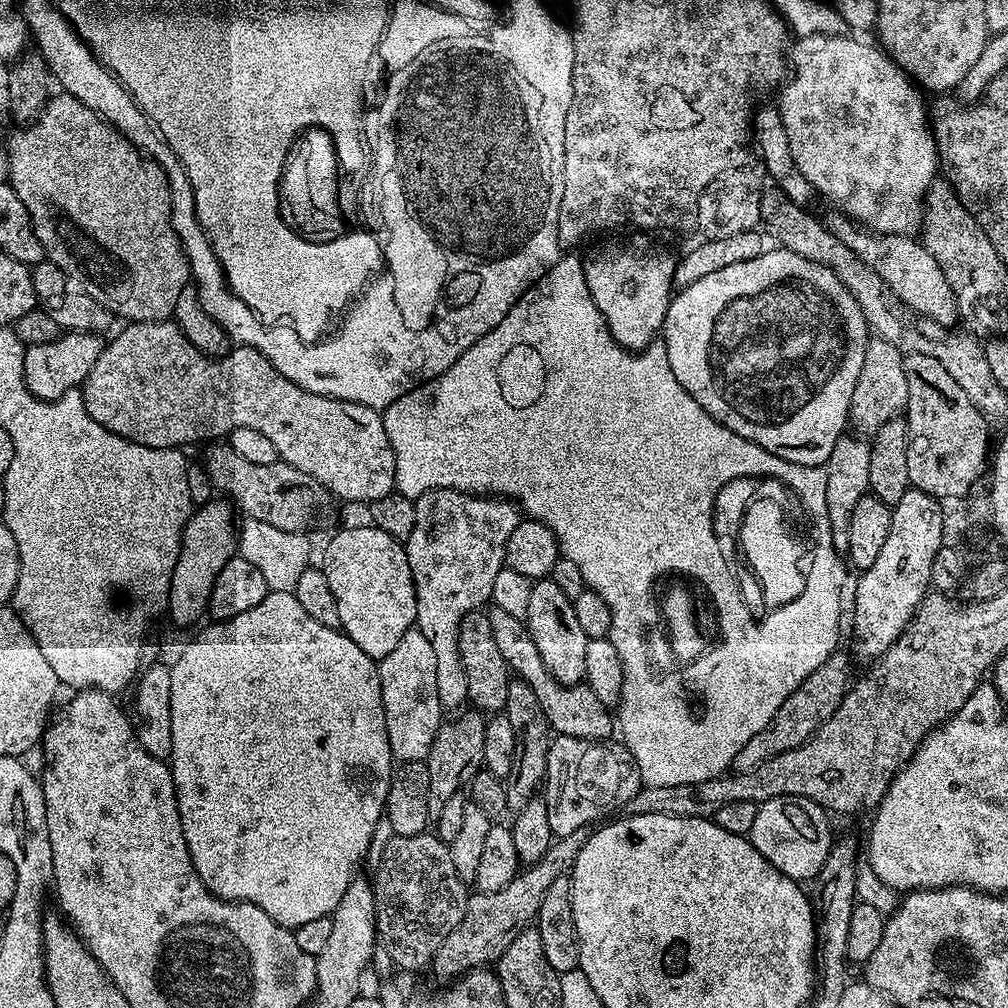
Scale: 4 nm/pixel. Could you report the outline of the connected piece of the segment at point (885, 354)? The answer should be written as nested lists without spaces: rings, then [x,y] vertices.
[[[871,339],[851,398],[849,412],[851,429],[860,436],[868,438],[874,436],[886,422],[897,419],[907,409],[908,400],[904,354],[882,339]]]

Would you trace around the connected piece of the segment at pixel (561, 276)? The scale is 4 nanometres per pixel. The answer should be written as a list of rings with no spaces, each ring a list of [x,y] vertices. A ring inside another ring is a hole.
[[[572,254],[561,255],[560,261],[535,286],[524,291],[524,297],[513,306],[510,314],[506,314],[506,318],[502,318],[502,322],[498,322],[498,326],[494,326],[494,330],[490,330],[490,334],[478,338],[478,342],[474,342],[474,346],[470,346],[470,350],[463,352],[458,358],[458,362],[454,362],[454,366],[450,366],[450,370],[442,373],[437,380],[422,384],[412,392],[407,392],[402,398],[395,400],[389,408],[383,409],[382,415],[386,438],[390,438],[390,446],[394,450],[395,491],[399,495],[415,498],[424,492],[429,492],[431,488],[449,488],[455,492],[466,492],[473,496],[503,498],[515,502],[525,517],[542,522],[552,531],[560,547],[561,557],[574,562],[574,566],[578,566],[579,572],[582,573],[587,591],[598,594],[598,598],[602,598],[602,602],[606,602],[606,606],[610,608],[610,630],[607,639],[611,640],[614,650],[618,650],[618,658],[622,662],[622,674],[624,675],[618,701],[618,709],[620,708],[618,732],[624,735],[622,737],[624,747],[630,750],[634,762],[640,765],[640,778],[645,785],[697,784],[712,780],[716,776],[725,775],[734,762],[738,750],[742,750],[742,746],[746,746],[746,742],[750,742],[750,738],[754,738],[754,734],[767,728],[771,724],[774,714],[778,714],[778,706],[782,706],[782,702],[786,702],[786,698],[790,698],[790,694],[794,694],[794,690],[798,690],[798,686],[802,686],[802,682],[806,678],[810,678],[810,674],[818,666],[822,666],[822,662],[826,662],[826,658],[830,658],[832,652],[837,651],[839,644],[836,643],[840,640],[840,603],[844,600],[845,561],[842,559],[841,553],[836,551],[832,541],[832,531],[828,528],[824,468],[821,466],[798,466],[794,462],[786,462],[782,458],[770,454],[770,450],[762,450],[762,446],[726,430],[726,426],[722,426],[714,417],[706,414],[706,410],[702,410],[702,406],[698,406],[698,402],[694,402],[694,398],[690,398],[690,394],[686,394],[686,390],[682,390],[678,378],[674,378],[674,370],[670,370],[670,362],[663,339],[657,338],[647,348],[633,352],[621,348],[608,332],[608,327],[598,310],[598,306],[594,306],[594,298],[590,298],[590,290],[584,281],[584,264],[581,261],[576,261]],[[712,631],[716,631],[716,633],[709,638],[708,644],[697,646],[696,660],[692,660],[692,648],[688,645],[688,636],[700,636],[703,632]]]

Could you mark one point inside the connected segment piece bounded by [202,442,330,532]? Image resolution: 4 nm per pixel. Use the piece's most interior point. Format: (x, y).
(280, 494)

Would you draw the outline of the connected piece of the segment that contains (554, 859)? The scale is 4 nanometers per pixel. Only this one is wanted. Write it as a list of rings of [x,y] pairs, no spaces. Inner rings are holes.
[[[579,828],[574,830],[574,834],[566,834],[553,839],[550,850],[546,850],[546,854],[542,856],[540,861],[517,871],[515,878],[506,886],[502,886],[502,890],[494,890],[493,892],[473,891],[466,902],[466,914],[462,914],[462,922],[458,922],[458,926],[454,926],[454,930],[450,930],[446,942],[442,942],[442,946],[438,946],[436,956],[430,965],[430,972],[433,972],[440,980],[448,980],[444,982],[455,982],[466,972],[495,965],[506,950],[506,946],[510,946],[510,942],[514,942],[514,938],[518,938],[518,934],[535,921],[538,910],[542,906],[542,898],[546,894],[546,890],[550,890],[550,882],[554,882],[554,878],[568,876],[571,873],[578,854],[584,843],[587,842],[589,835],[588,828]]]

